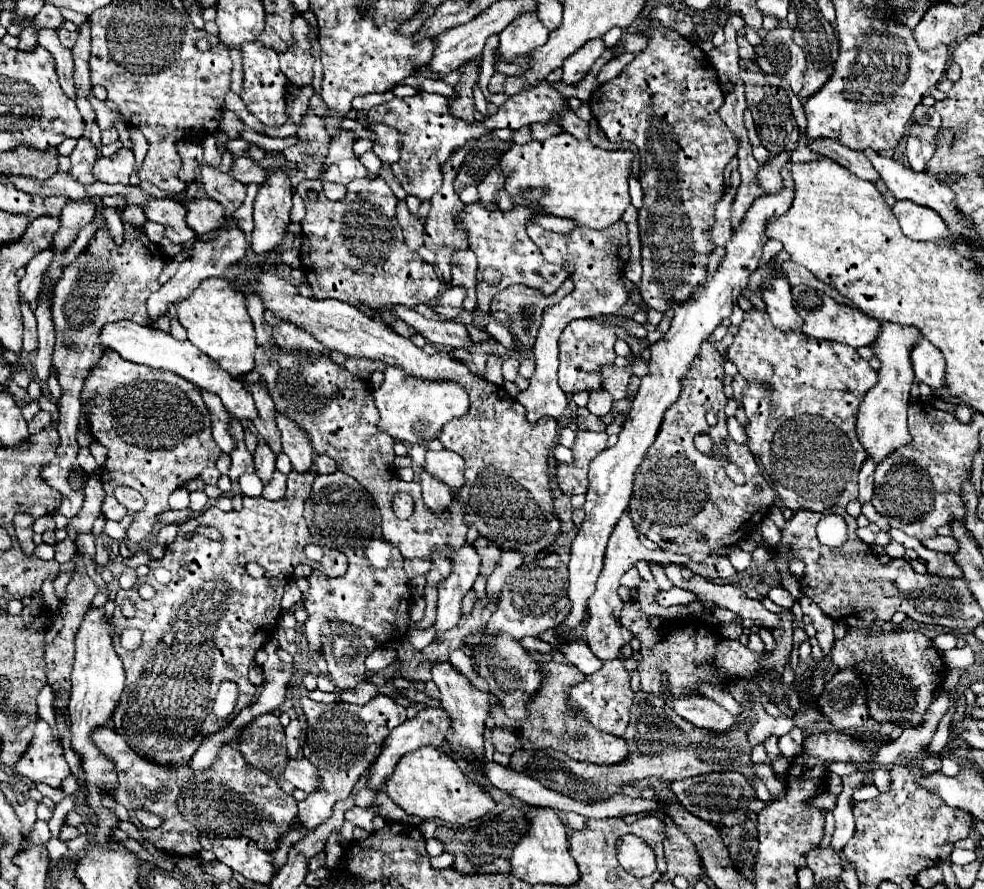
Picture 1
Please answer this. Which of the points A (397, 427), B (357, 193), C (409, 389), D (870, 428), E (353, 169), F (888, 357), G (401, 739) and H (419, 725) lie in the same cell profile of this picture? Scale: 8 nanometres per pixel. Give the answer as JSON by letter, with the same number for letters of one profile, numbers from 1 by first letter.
{"A":1,"B":2,"C":1,"D":3,"E":4,"F":3,"G":5,"H":5}

